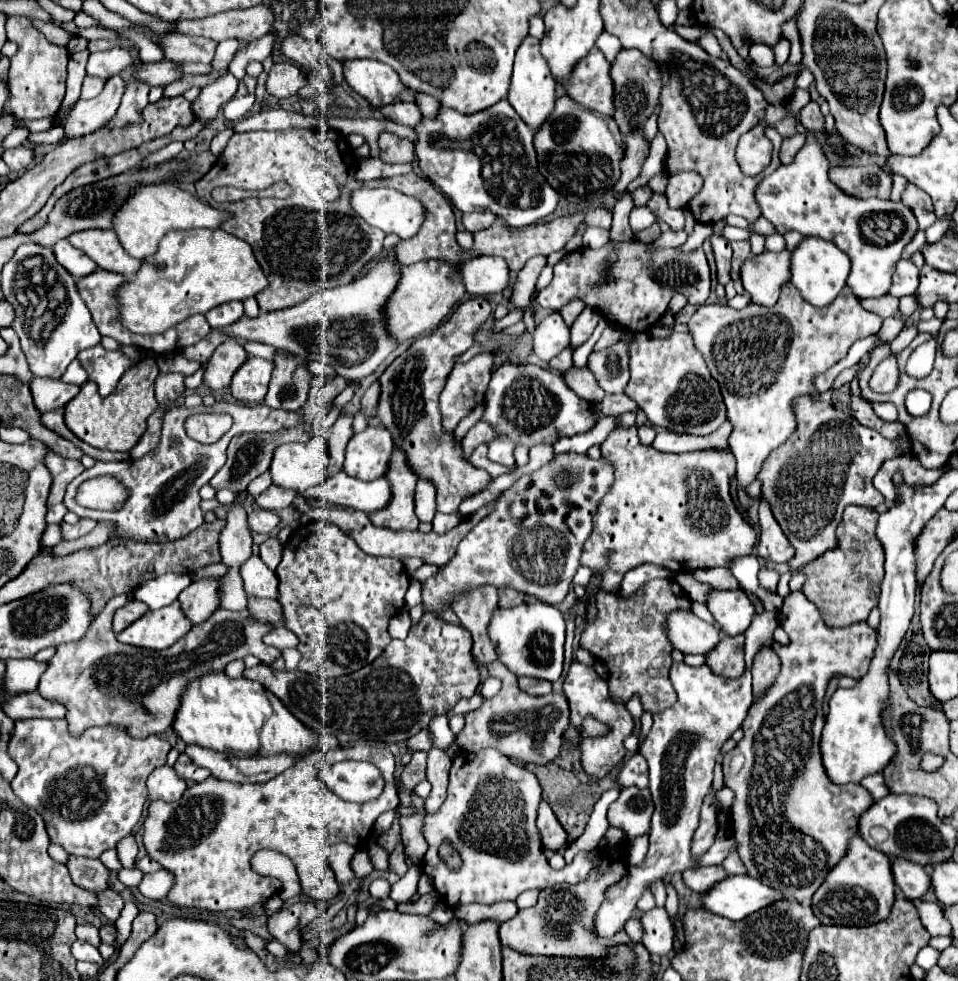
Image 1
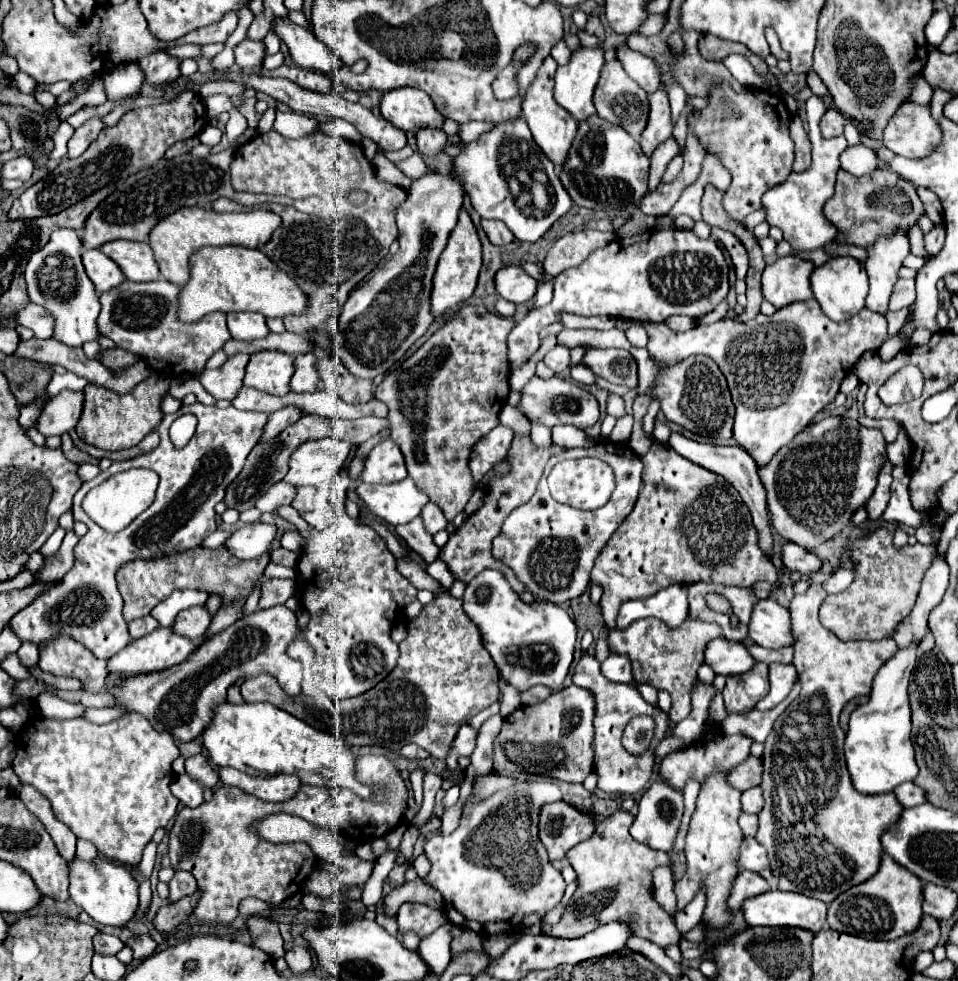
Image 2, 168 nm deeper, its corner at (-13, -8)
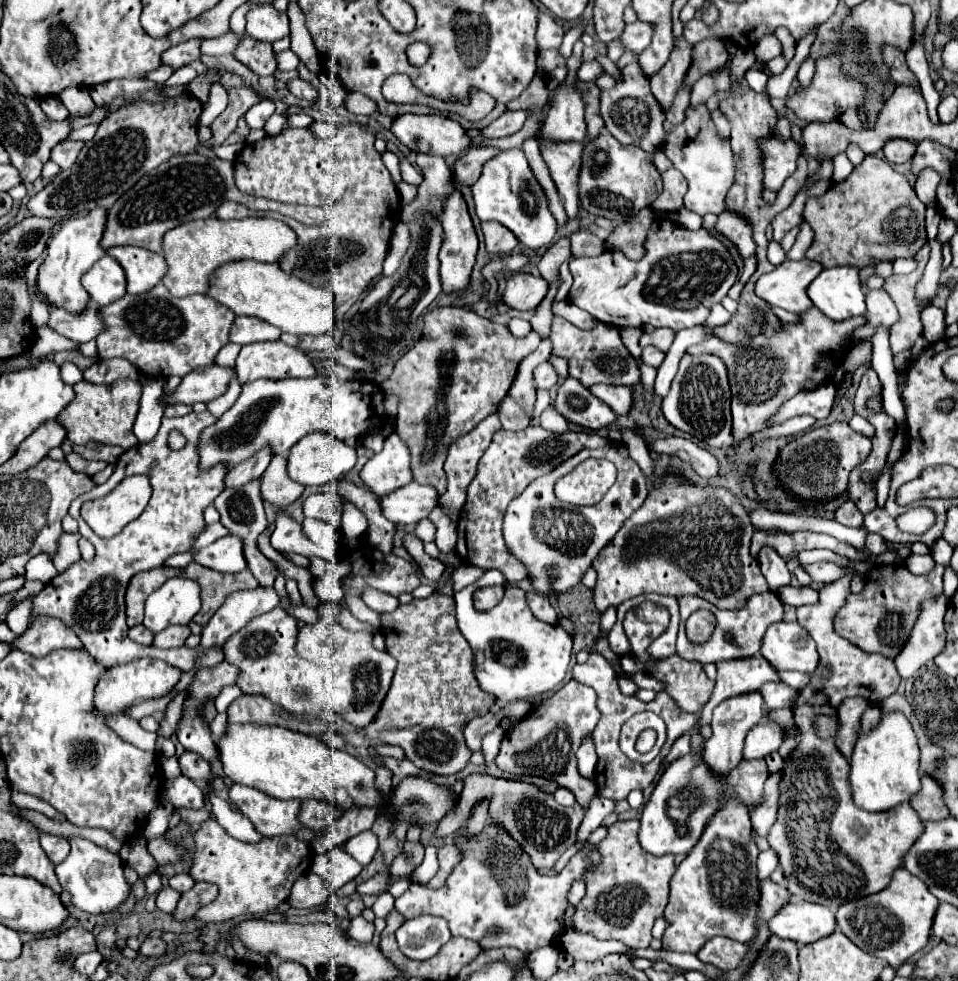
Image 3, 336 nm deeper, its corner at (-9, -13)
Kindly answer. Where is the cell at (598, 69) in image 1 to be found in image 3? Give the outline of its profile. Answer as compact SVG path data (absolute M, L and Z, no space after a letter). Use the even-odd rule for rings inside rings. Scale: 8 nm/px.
M637 63L621 69L621 77L615 81L615 87L601 91L601 117L605 121L605 129L623 145L633 143L647 153L655 153L663 145L665 113L657 105L657 101L653 101L649 79L643 77Z

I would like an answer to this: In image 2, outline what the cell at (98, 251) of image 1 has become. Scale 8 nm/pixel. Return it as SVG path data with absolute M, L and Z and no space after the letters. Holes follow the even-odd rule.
M113 240L103 244L99 250L115 260L123 270L125 278L131 282L151 282L159 278L159 266L147 242Z

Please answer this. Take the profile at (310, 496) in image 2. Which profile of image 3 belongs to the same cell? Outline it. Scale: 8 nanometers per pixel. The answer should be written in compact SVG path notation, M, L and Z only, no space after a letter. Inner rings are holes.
M331 491L331 493L315 493L315 495L309 495L303 503L303 513L305 517L315 517L315 519L321 519L321 521L327 521L331 523L333 527L339 527L341 525L341 495L339 497L333 497L333 493L337 491Z

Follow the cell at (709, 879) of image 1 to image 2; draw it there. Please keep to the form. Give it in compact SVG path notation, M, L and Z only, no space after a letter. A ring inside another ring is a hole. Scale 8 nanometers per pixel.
M741 870L739 876L735 878L735 884L733 884L733 892L729 896L729 908L733 912L733 916L743 916L741 912L741 906L745 900L749 900L751 896L757 896L757 894L763 894L763 892L769 892L769 884L765 878L761 878L757 872L751 872L751 870Z

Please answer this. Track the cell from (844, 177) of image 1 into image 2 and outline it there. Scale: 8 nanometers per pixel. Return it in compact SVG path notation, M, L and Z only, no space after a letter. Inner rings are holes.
M877 168L861 178L839 170L835 194L823 206L825 218L837 228L835 242L855 246L871 246L875 244L875 238L891 238L899 230L909 230L923 216L923 212L923 202L919 200L915 186L889 168Z

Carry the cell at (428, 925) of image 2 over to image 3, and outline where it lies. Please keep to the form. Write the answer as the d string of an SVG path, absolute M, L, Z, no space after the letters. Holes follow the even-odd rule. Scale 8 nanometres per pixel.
M419 915L407 919L397 929L397 945L399 951L409 959L429 959L433 957L439 947L451 937L447 921L435 915Z

